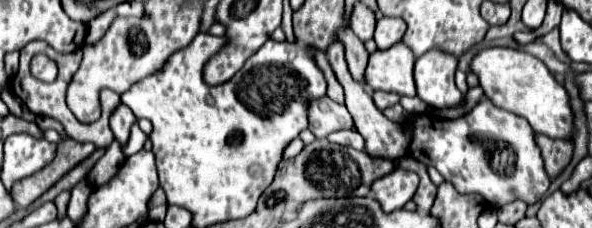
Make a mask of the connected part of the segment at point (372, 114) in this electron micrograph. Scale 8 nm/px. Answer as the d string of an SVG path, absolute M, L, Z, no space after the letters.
M335 39L329 47L327 47L327 57L329 57L329 63L341 83L341 87L345 89L345 105L349 109L349 113L353 115L353 121L355 121L355 129L363 135L365 139L365 153L367 155L381 155L381 159L399 159L405 155L407 147L409 147L409 137L411 137L411 129L405 127L405 125L399 125L395 121L389 121L373 103L371 99L371 93L365 91L365 87L361 83L357 83L351 75L349 75L349 69L347 69L347 63L345 63L345 49L343 49L343 43L339 39Z

